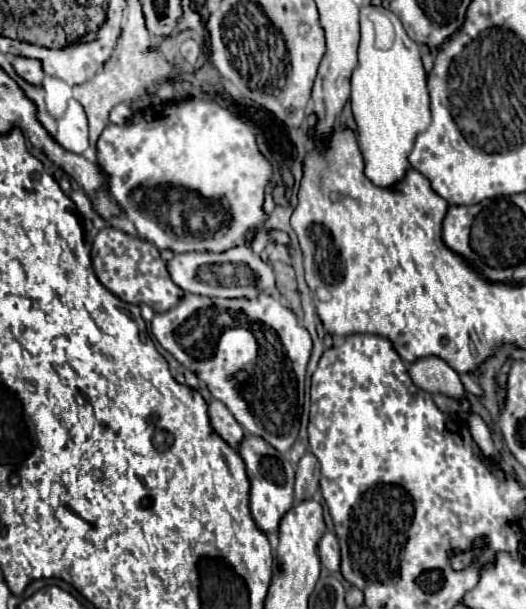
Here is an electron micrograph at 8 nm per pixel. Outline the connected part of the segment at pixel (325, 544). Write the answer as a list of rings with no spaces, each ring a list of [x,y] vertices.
[[[326,532],[320,540],[320,546],[318,546],[318,552],[320,552],[320,560],[322,564],[330,570],[330,572],[336,572],[340,570],[340,548],[338,548],[338,540],[334,534]]]

